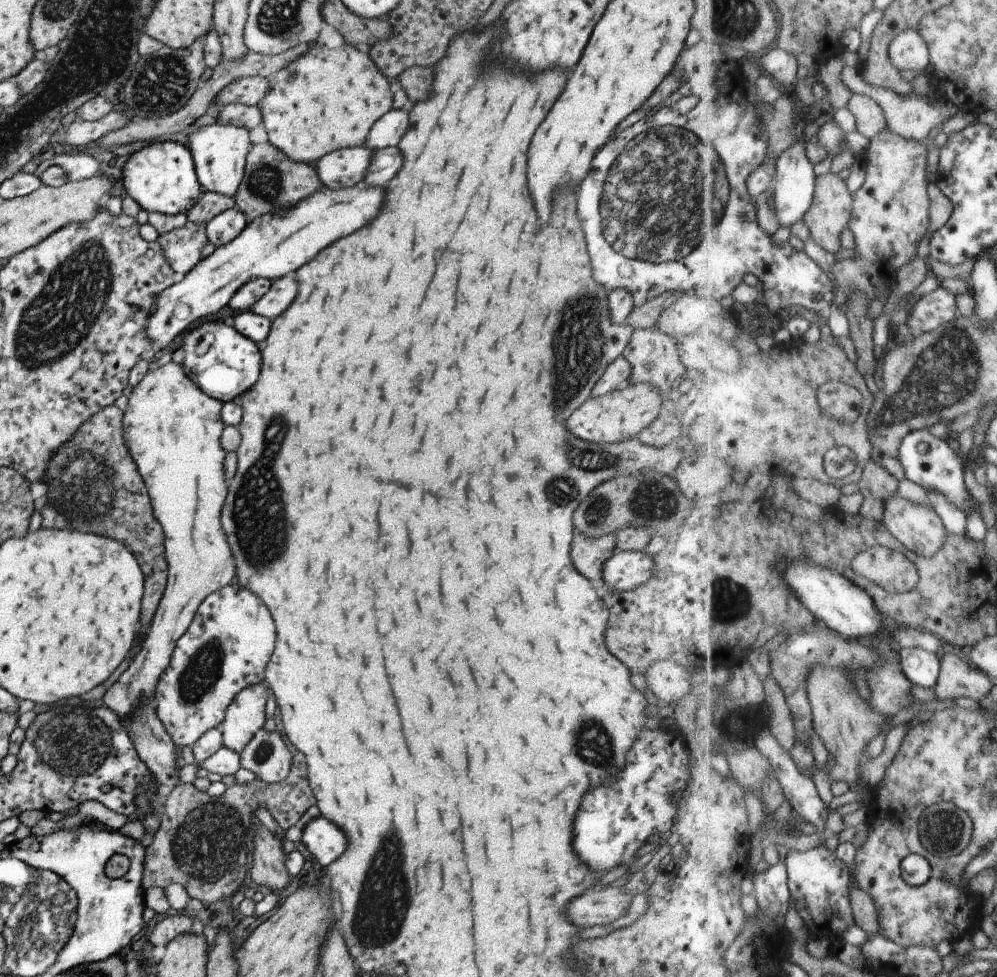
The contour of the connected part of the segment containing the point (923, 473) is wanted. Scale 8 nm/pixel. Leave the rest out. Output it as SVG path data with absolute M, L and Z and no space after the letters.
M927 429L911 432L901 446L901 459L907 478L946 496L956 507L967 513L980 510L981 504L970 492L965 477L966 466L960 460L960 454L948 444L947 438L937 438Z

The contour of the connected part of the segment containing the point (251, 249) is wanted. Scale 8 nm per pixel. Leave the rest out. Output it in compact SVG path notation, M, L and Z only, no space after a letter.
M364 182L354 188L333 191L322 187L299 200L286 212L266 213L249 222L240 234L203 258L190 272L156 297L147 324L147 335L155 350L165 348L180 336L184 329L192 328L202 318L214 316L234 293L249 280L269 278L274 280L298 270L308 260L316 258L328 244L360 230L380 210L384 200L382 188L364 188Z

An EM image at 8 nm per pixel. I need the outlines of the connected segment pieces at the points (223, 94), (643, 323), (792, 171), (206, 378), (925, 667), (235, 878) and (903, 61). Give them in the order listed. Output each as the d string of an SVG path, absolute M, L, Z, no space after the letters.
M255 76L236 79L225 86L215 98L218 109L228 103L240 103L249 107L256 107L268 92L268 79Z
M668 291L658 295L656 298L651 298L648 302L634 307L626 317L625 322L631 325L634 331L656 325L662 311L670 308L672 302L680 296L680 293L680 291Z
M800 138L789 149L786 149L778 158L777 182L774 190L775 212L778 214L781 226L792 226L802 220L815 203L817 191L817 176L814 172L814 163L806 154L807 142Z
M208 320L193 328L184 336L183 371L194 384L212 398L233 401L241 396L260 376L260 349L255 342L242 336L233 326L222 321Z
M910 647L903 648L900 653L903 669L913 684L936 688L943 671L941 655L925 648Z
M294 752L289 775L282 783L265 783L258 778L248 784L237 782L218 798L196 789L192 783L179 784L163 804L154 841L146 847L143 888L178 882L191 898L203 903L234 895L248 874L248 852L254 849L252 816L258 806L266 806L286 832L314 804L316 796L308 786L308 768L302 752Z
M910 29L898 35L892 43L892 62L900 70L924 73L930 66L931 48L920 29Z

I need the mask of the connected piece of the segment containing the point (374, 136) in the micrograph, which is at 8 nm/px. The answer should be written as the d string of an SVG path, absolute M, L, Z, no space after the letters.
M402 109L388 111L370 130L364 146L366 148L386 148L396 146L400 142L400 136L408 128L408 114Z

